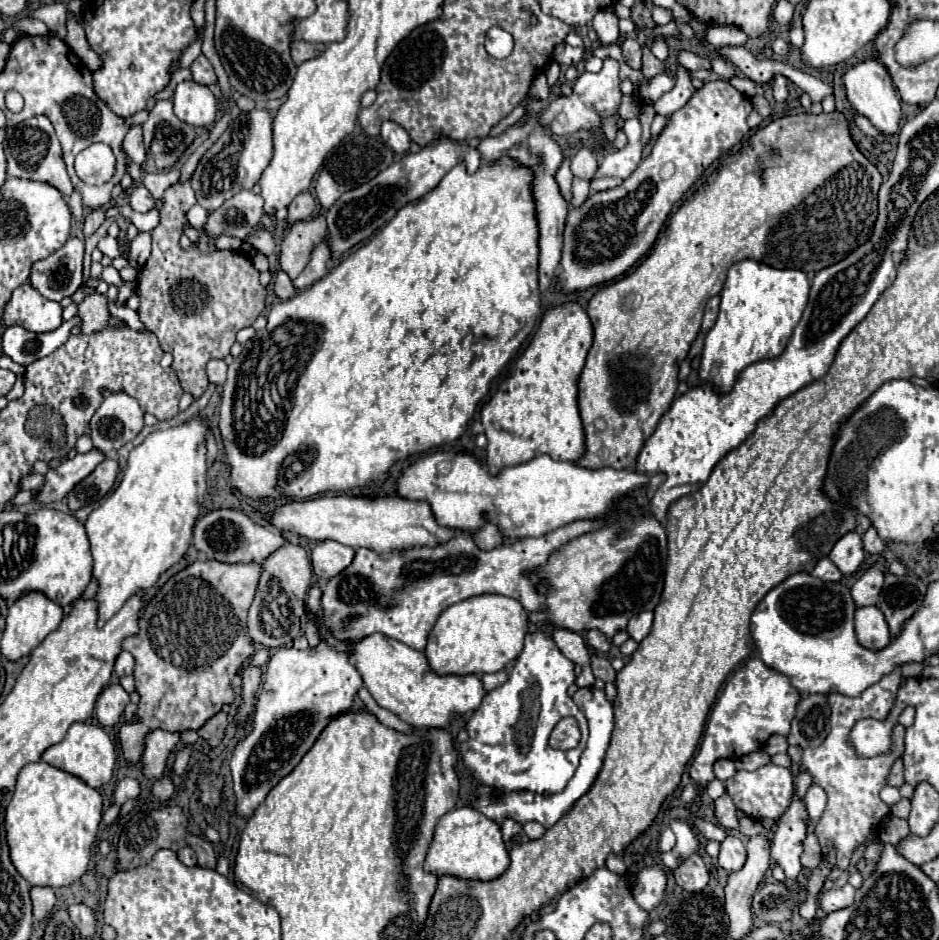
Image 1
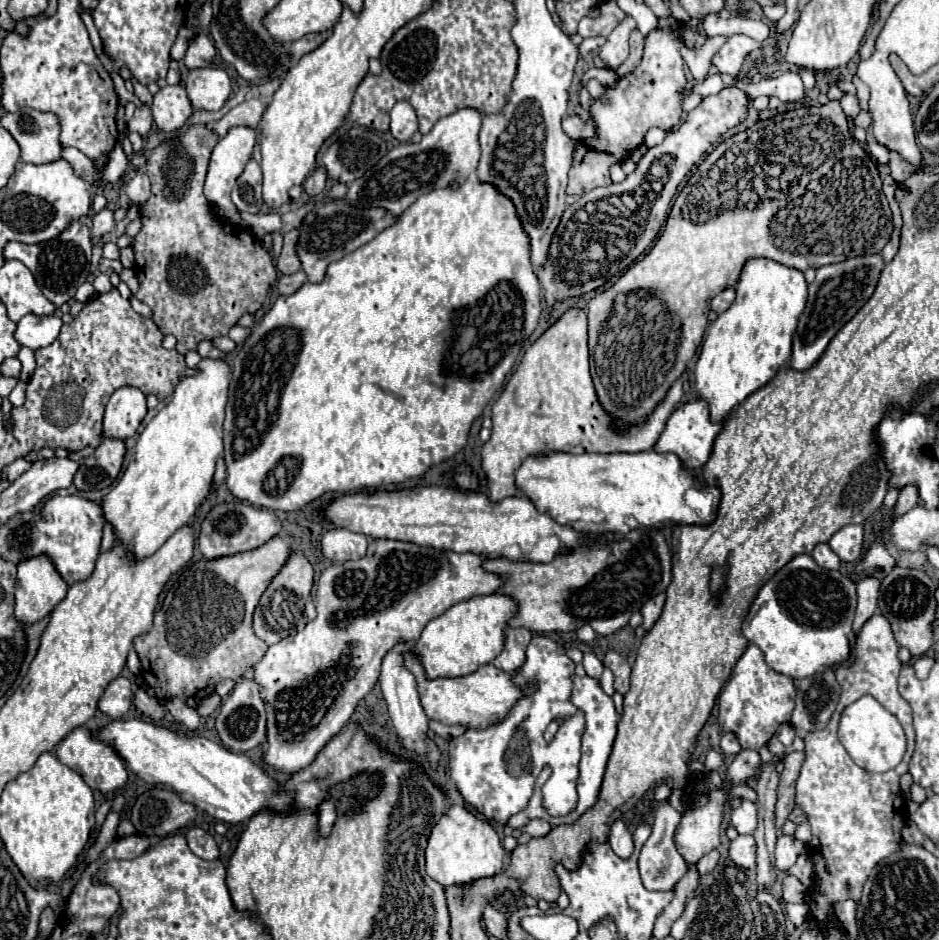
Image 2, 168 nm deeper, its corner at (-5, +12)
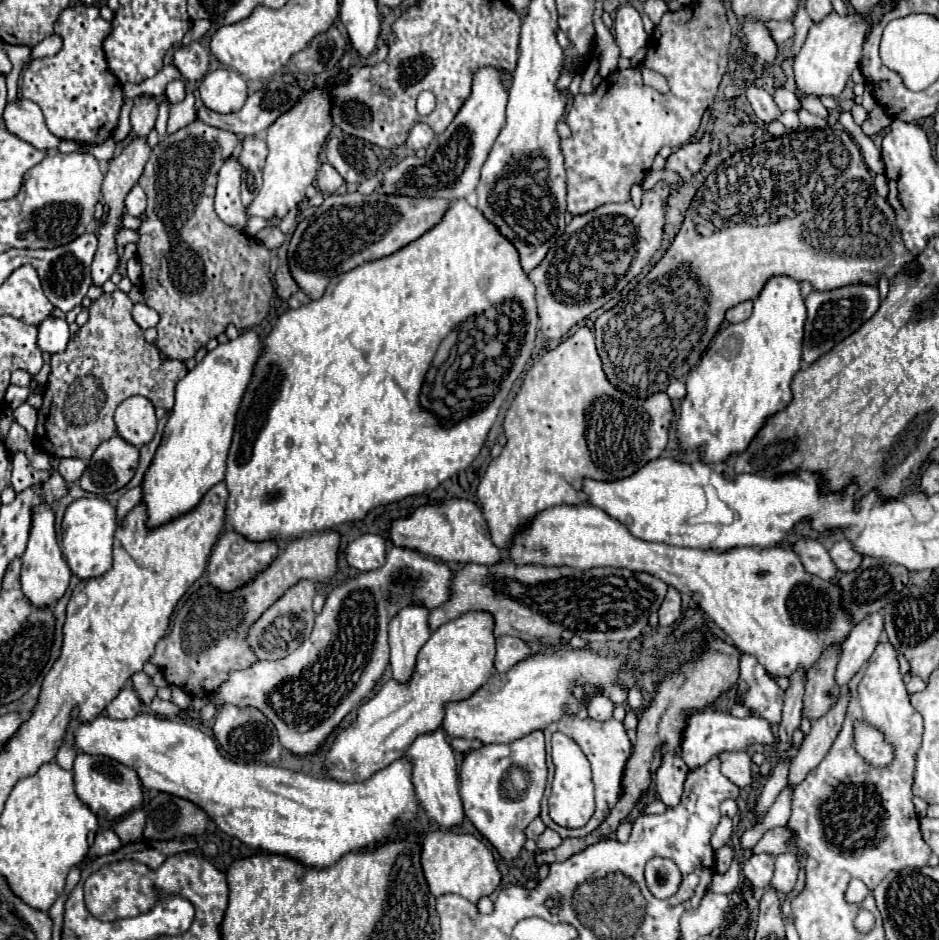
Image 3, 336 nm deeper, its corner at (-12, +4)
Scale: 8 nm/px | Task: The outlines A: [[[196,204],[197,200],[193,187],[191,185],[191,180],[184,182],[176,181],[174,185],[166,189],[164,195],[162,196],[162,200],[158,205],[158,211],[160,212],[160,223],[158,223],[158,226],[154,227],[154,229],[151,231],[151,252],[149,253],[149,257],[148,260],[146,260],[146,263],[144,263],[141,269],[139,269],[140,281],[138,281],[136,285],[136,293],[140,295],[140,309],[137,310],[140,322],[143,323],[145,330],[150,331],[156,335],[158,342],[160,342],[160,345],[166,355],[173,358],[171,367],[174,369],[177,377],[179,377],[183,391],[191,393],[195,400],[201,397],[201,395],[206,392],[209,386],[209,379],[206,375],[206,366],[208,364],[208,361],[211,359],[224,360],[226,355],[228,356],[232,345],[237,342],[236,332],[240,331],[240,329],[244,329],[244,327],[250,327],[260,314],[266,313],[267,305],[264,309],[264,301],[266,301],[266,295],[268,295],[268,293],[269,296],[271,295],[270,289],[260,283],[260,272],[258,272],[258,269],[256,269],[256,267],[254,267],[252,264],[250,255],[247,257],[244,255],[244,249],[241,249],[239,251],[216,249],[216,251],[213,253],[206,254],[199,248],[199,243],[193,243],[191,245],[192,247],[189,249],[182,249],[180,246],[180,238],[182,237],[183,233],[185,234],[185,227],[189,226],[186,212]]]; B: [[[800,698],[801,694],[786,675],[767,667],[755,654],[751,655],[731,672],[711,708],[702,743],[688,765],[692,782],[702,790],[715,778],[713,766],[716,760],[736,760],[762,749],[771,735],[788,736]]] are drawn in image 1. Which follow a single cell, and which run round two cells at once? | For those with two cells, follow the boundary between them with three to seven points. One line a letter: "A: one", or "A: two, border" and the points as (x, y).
A: one
B: one

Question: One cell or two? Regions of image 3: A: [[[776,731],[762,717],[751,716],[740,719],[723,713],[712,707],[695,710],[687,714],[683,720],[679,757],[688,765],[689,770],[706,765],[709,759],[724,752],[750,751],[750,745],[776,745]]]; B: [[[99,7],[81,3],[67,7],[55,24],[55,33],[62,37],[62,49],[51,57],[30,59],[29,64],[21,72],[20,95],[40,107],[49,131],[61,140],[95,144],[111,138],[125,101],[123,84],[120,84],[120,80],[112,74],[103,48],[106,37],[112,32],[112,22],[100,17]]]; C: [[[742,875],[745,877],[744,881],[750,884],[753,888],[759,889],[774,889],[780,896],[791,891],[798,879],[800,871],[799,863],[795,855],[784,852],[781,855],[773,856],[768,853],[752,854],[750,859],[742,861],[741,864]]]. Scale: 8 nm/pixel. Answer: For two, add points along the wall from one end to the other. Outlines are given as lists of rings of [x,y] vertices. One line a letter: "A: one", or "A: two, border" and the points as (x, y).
A: one
B: one
C: two, border (775, 856), (774, 870), (769, 883), (771, 887)

